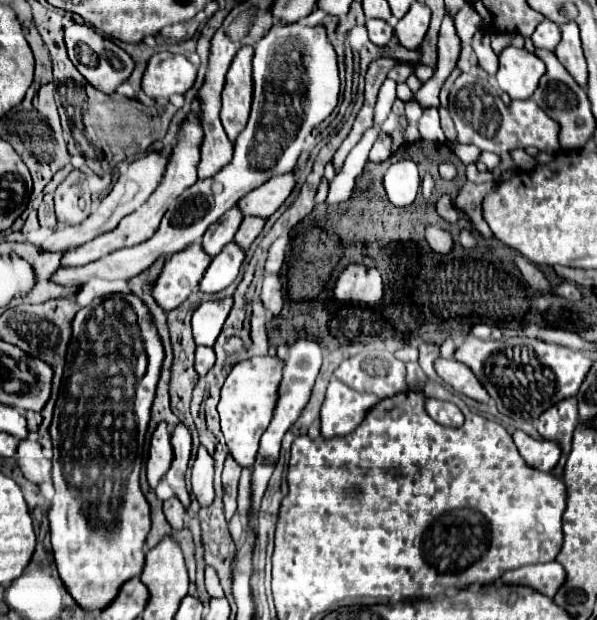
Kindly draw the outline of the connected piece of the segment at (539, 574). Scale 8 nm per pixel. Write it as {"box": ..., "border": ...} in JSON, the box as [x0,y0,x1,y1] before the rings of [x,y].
{"box":[503,563,565,597],"border":[[[539,563],[539,565],[527,565],[519,567],[515,571],[503,573],[503,583],[523,583],[527,587],[533,587],[535,591],[543,591],[543,595],[553,597],[559,587],[565,583],[565,569],[557,563]]]}

